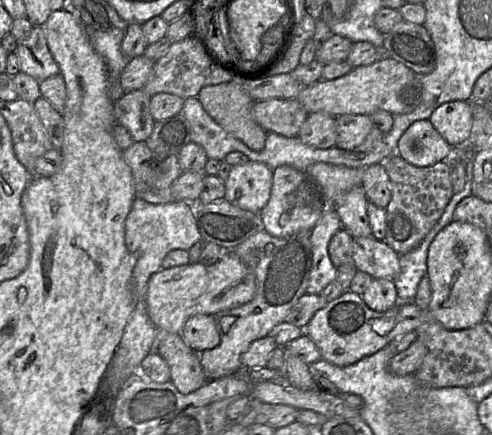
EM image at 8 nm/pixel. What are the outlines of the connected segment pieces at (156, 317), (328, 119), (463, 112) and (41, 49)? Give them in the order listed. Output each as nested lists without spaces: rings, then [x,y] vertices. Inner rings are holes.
[[[224,251],[219,261],[204,265],[200,261],[167,269],[161,268],[148,282],[146,306],[150,320],[159,332],[181,334],[188,318],[197,314],[214,315],[251,301],[256,292],[252,270],[233,252]]]
[[[314,112],[308,115],[297,135],[305,144],[319,149],[336,145],[336,120],[325,112]]]
[[[455,100],[438,106],[429,120],[451,147],[458,147],[471,137],[472,112],[471,100]]]
[[[33,26],[29,37],[19,41],[15,53],[19,59],[20,71],[39,82],[60,73],[41,26]]]

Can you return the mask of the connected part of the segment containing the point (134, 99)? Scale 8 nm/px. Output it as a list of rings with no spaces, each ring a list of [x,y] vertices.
[[[137,89],[123,94],[114,103],[116,124],[124,126],[134,142],[146,141],[154,129],[150,100],[151,97],[142,89]]]

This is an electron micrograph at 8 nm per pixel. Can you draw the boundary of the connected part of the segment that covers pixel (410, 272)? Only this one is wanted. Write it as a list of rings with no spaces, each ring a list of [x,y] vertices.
[[[473,159],[465,162],[464,190],[452,196],[443,214],[424,239],[414,249],[399,256],[400,271],[392,280],[397,290],[397,303],[401,305],[414,303],[419,282],[427,272],[427,255],[431,242],[440,230],[453,221],[456,206],[467,196],[472,195],[473,163]]]

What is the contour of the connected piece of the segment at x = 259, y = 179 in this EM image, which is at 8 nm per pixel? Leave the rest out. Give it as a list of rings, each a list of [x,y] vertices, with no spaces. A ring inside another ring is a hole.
[[[249,160],[234,165],[224,182],[224,199],[242,209],[260,213],[270,198],[272,178],[273,170],[263,163]]]

